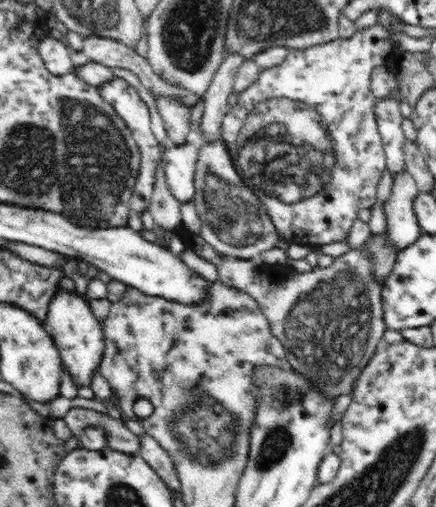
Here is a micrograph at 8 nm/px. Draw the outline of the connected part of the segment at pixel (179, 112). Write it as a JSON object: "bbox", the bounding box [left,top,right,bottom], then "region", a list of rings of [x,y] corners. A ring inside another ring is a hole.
{"bbox":[155,95,190,145],"region":[[[158,95],[155,97],[155,106],[164,121],[164,128],[172,145],[186,143],[186,136],[190,131],[190,106],[180,99]]]}

